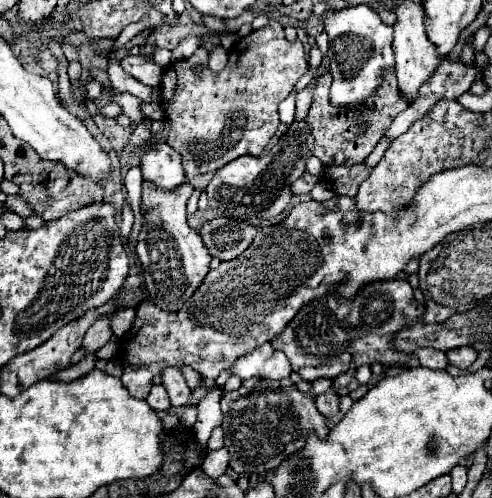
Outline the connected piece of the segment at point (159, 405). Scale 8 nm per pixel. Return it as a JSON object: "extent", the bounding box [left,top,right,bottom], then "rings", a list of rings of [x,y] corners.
{"extent":[146,384,172,412],"rings":[[[154,384],[154,386],[152,386],[146,402],[148,402],[154,410],[160,410],[160,412],[170,410],[170,406],[172,406],[172,404],[170,404],[170,398],[168,398],[168,392],[166,392],[166,388],[164,388],[162,384]]]}

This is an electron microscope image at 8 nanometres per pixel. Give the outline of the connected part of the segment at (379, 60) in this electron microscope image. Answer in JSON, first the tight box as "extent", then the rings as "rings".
{"extent":[324,6,394,106],"rings":[[[352,6],[328,14],[324,20],[324,32],[328,34],[328,58],[332,72],[330,102],[334,106],[350,106],[366,102],[380,86],[380,72],[394,66],[392,52],[392,26],[384,24],[370,6]]]}

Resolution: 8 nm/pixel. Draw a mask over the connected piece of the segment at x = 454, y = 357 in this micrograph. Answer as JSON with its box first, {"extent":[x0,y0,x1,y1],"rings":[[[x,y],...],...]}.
{"extent":[448,346,476,368],"rings":[[[462,346],[462,348],[456,348],[456,350],[450,350],[448,354],[448,362],[458,366],[458,368],[468,368],[474,360],[476,360],[476,350],[468,348],[468,346]]]}

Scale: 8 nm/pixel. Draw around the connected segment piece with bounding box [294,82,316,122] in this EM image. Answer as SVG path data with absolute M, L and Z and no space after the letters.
M316 82L312 84L312 88L306 86L304 90L300 90L300 92L296 94L296 116L294 116L296 122L302 122L302 120L308 116L308 108L310 108L310 102L312 102L314 86L316 86Z

